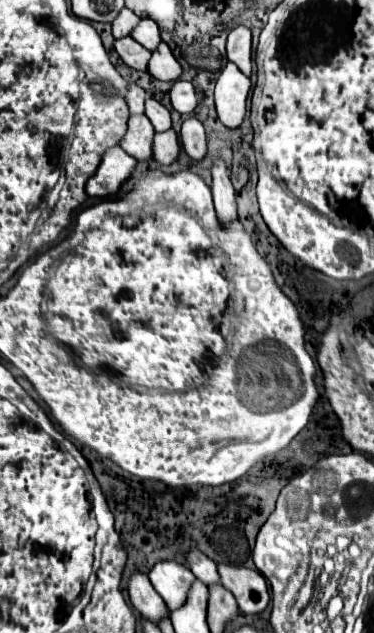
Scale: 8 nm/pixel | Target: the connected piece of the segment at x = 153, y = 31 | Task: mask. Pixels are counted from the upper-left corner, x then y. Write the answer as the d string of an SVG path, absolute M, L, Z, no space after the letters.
M143 19L139 23L139 27L133 31L133 39L137 43L141 43L145 49L153 51L159 43L161 43L161 35L159 35L159 27L155 21L151 19Z

